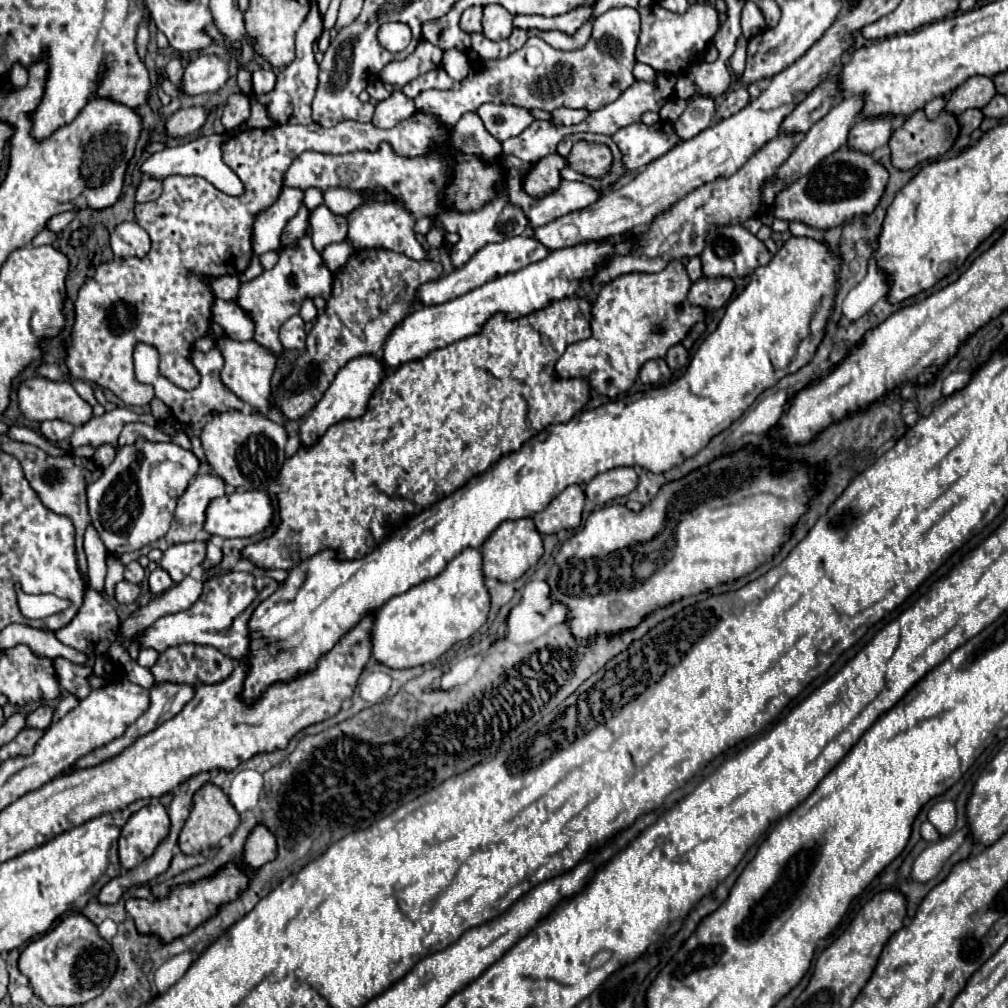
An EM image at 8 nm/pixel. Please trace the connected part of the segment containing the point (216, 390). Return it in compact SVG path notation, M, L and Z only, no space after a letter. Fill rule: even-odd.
M212 347L208 353L192 353L192 363L196 365L196 369L200 371L200 385L194 391L184 391L174 387L168 379L152 379L152 387L156 389L156 397L162 399L172 413L176 415L176 419L180 423L188 423L188 425L202 425L206 423L206 419L210 419L214 413L224 413L228 409L240 411L242 409L242 401L230 393L222 383L220 383L220 369L222 369L222 355L216 347ZM196 359L196 361L194 361ZM230 393L230 395L228 395Z

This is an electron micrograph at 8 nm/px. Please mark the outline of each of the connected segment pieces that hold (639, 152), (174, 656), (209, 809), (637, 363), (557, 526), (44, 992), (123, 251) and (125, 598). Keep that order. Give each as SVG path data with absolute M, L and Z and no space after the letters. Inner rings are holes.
M658 121L656 125L628 125L620 129L612 139L620 141L618 147L624 157L626 173L640 171L642 167L656 161L656 157L662 157L680 143L680 137L676 135L672 123L666 121Z
M176 645L160 653L152 667L158 683L220 683L234 671L234 661L208 645Z
M206 783L194 795L190 817L186 819L186 823L184 823L182 831L180 831L178 845L180 845L182 853L196 855L196 853L200 853L200 851L204 851L208 847L216 847L224 837L232 835L234 829L238 827L238 823L240 823L240 815L236 813L236 809L228 801L228 797L222 793L222 789L216 787L214 783Z
M672 261L660 273L628 273L606 283L592 305L592 337L566 349L556 363L556 375L582 377L608 397L626 393L646 361L666 357L672 345L678 345L698 321L704 321L706 311L688 301L690 287L692 281L682 261Z
M580 485L566 487L558 497L550 501L550 505L536 513L532 519L536 523L536 529L542 535L558 533L560 529L576 529L582 521L582 509L584 509L584 491Z
M74 913L64 917L52 931L48 931L46 935L42 935L40 939L32 941L20 955L20 963L18 963L20 971L30 979L34 993L46 1003L46 1005L82 1005L94 997L98 997L94 993L94 987L104 989L110 985L114 973L116 973L116 955L110 947L108 941L104 941L96 929L96 925L86 919L82 913Z
M135 221L119 224L110 235L116 257L144 257L150 249L150 237Z
M120 581L116 585L116 601L118 603L134 603L140 595L140 585L132 585L130 581Z

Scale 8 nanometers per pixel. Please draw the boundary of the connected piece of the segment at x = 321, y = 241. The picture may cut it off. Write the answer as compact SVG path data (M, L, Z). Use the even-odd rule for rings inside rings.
M324 203L310 215L312 243L320 251L332 243L342 243L348 237L348 217L332 213Z

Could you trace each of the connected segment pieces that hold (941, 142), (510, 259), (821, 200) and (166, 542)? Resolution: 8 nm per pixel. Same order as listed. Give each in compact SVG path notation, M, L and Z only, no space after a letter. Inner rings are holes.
M918 109L916 113L912 113L908 117L908 121L896 129L890 137L890 149L892 149L892 165L896 169L902 169L902 171L910 171L914 169L918 163L922 161L928 161L928 159L938 159L942 157L952 145L954 141L958 139L960 135L960 123L956 119L954 113L948 113L948 111L942 111L934 121L928 121L924 109Z
M512 237L512 239L504 239L500 243L490 243L486 247L482 247L478 253L474 253L474 257L462 265L460 269L454 269L450 275L444 275L440 279L434 279L434 281L428 281L424 285L418 287L416 291L416 297L414 297L414 305L440 305L440 303L446 303L446 301L452 301L476 287L482 287L484 283L492 281L492 279L498 279L506 273L514 273L514 271L520 271L540 259L544 259L548 255L548 249L536 241L534 237Z
M844 145L836 153L820 161L820 165L812 169L812 173L806 173L804 177L800 177L800 181L794 181L788 189L780 191L772 205L772 213L778 219L802 221L810 227L826 231L832 227L848 225L858 215L872 213L872 209L876 209L876 205L880 203L880 197L884 195L886 183L888 169L878 159L874 159L870 153L860 153Z
M196 475L184 495L178 499L170 531L162 539L154 541L152 547L166 551L172 545L196 541L204 529L204 513L208 505L222 495L224 481L218 475Z

